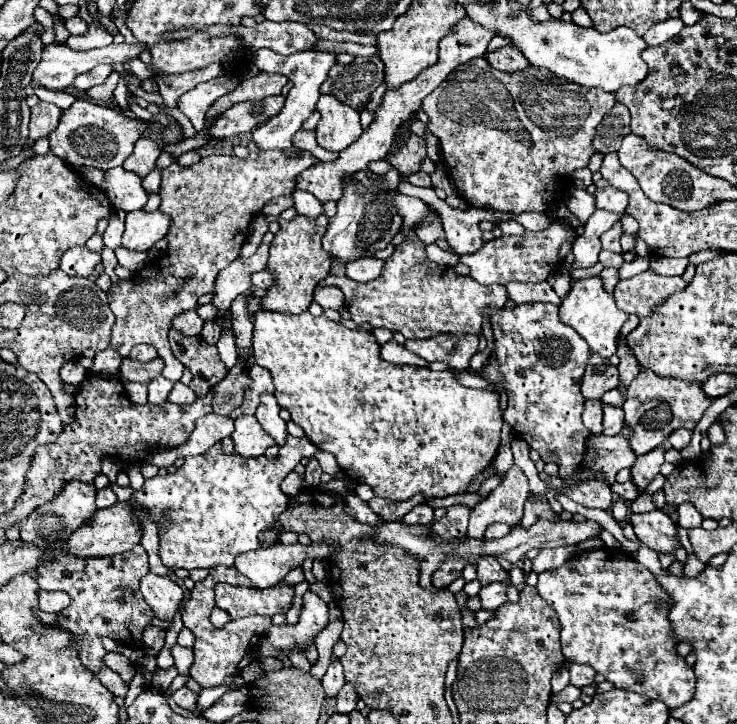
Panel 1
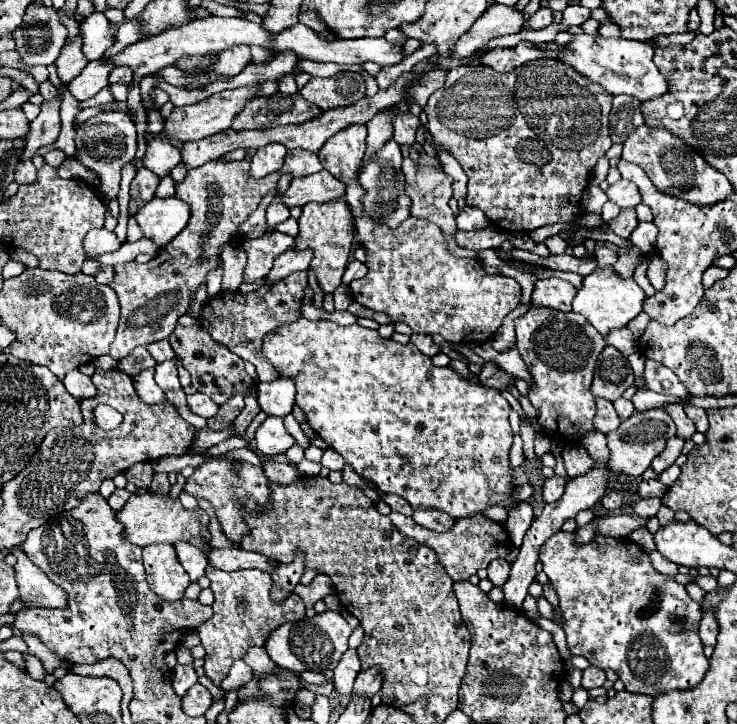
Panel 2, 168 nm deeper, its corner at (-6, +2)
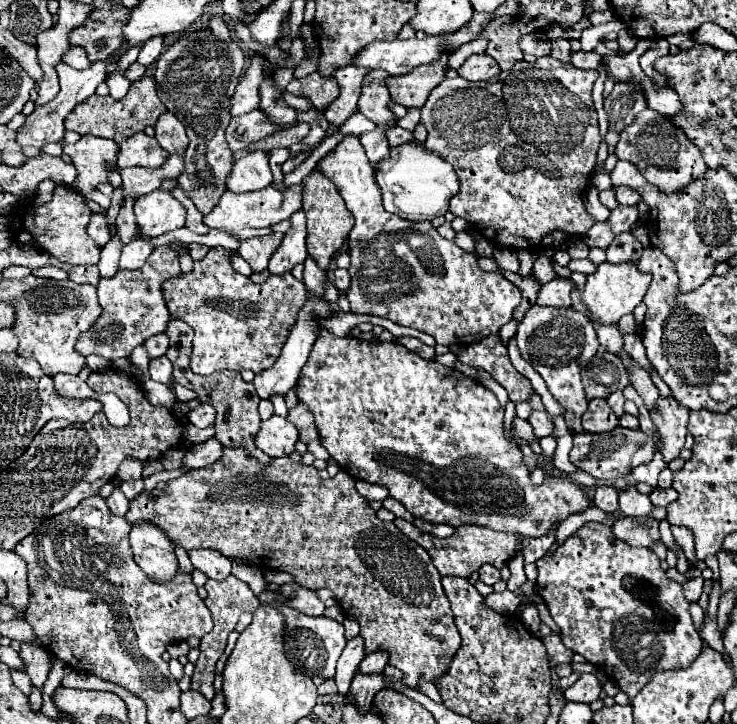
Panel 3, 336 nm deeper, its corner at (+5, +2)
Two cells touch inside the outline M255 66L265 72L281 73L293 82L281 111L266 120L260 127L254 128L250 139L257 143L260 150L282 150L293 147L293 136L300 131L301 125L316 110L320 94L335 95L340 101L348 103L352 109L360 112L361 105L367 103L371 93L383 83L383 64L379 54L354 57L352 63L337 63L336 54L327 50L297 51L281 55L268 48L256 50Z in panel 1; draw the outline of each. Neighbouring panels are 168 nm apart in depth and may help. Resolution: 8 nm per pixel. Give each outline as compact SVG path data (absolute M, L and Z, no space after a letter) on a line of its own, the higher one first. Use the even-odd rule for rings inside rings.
M268 48L256 50L255 66L265 72L281 73L293 82L293 88L289 91L281 111L273 118L266 120L260 127L254 128L250 133L250 139L257 143L260 150L282 150L293 147L293 136L300 131L301 125L316 110L317 100L320 97L321 85L327 79L327 74L337 63L336 54L327 50L297 51L289 55L281 55Z
M379 54L354 57L352 63L336 65L329 70L320 94L335 95L360 112L371 93L383 83L383 64Z

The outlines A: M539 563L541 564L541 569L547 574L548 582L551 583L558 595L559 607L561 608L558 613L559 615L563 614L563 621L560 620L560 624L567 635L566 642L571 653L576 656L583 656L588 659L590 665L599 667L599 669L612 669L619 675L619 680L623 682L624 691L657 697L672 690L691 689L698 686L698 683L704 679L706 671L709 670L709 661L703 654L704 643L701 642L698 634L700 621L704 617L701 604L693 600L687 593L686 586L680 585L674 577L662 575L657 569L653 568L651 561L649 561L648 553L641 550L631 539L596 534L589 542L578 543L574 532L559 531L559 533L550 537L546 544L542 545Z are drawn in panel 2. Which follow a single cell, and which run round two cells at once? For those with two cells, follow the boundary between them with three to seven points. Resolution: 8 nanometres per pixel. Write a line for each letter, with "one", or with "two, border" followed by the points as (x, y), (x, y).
A: one

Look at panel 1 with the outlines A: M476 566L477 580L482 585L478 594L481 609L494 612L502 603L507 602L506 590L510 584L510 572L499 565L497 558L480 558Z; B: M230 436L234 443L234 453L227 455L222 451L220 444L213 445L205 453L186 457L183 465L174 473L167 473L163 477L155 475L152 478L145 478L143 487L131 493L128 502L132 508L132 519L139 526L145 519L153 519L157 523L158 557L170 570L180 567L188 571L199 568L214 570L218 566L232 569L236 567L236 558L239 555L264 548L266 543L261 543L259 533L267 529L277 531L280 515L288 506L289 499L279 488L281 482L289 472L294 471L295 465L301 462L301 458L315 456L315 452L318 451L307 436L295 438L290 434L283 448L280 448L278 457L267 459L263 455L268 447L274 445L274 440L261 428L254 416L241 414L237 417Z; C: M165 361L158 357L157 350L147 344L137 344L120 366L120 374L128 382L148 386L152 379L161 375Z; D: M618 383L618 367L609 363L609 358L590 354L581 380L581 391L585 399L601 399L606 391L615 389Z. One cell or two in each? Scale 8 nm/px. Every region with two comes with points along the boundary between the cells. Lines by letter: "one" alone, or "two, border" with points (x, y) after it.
A: two, border (509, 582), (494, 581), (482, 586)
B: two, border (235, 452), (245, 457), (262, 456)
C: two, border (157, 357), (145, 361), (127, 358)
D: one

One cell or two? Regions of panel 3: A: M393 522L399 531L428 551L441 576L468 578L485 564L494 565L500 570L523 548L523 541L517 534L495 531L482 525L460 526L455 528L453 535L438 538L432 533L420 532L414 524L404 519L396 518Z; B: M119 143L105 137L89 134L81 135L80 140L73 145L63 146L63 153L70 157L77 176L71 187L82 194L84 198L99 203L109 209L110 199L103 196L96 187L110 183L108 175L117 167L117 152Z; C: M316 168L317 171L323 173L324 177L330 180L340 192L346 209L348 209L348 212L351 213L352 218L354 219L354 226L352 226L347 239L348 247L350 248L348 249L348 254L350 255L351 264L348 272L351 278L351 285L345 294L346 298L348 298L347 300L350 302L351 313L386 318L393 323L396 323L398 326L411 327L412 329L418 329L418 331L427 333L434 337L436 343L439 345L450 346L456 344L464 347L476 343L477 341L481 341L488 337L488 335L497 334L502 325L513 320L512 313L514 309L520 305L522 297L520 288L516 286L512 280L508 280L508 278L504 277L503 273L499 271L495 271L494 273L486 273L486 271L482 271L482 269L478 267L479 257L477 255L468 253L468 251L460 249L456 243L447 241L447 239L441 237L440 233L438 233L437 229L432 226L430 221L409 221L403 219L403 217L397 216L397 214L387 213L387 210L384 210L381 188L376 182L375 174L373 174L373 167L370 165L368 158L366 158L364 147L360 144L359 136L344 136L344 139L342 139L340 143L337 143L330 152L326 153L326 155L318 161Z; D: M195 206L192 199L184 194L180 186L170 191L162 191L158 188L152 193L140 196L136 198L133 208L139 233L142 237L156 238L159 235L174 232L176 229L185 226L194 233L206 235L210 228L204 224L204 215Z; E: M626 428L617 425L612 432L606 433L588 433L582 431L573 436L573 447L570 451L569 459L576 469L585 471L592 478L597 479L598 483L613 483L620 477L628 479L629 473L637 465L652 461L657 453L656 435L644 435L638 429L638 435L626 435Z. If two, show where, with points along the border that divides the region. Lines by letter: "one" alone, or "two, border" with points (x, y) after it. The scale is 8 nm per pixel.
A: one
B: one
C: one
D: two, border (170, 191), (186, 209), (184, 225)
E: one

